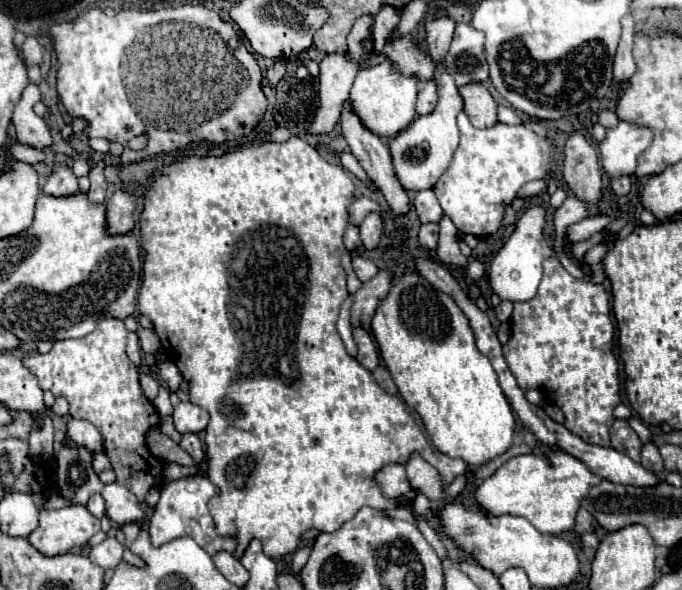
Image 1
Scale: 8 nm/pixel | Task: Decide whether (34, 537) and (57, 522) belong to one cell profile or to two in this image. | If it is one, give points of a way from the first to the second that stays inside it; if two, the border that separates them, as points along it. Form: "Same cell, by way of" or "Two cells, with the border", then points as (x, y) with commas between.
Same cell, by way of (35, 541), (41, 546)

